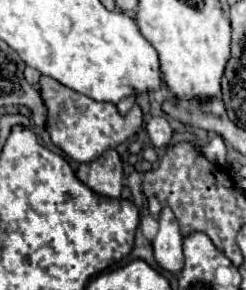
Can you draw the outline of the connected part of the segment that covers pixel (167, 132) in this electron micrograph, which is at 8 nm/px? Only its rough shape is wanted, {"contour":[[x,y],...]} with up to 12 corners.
{"contour":[[167,118],[147,122],[147,134],[155,148],[171,142],[173,128]]}

